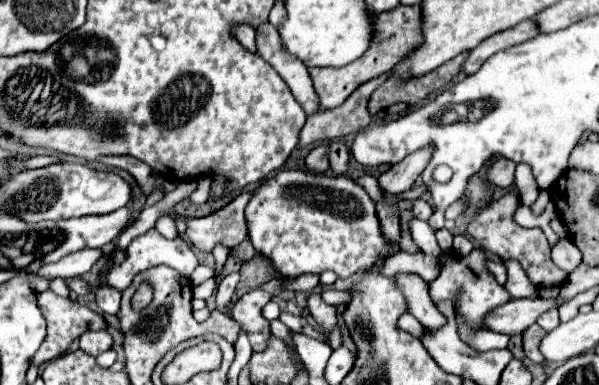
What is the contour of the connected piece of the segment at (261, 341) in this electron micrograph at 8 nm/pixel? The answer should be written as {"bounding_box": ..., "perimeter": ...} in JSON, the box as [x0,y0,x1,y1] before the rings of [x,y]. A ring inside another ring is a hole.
{"bounding_box":[232,288,270,350],"perimeter":[[[256,288],[248,294],[244,294],[234,306],[232,306],[232,318],[246,330],[246,334],[252,336],[250,344],[252,350],[264,350],[266,342],[270,338],[268,320],[262,316],[264,304],[270,300],[270,294],[262,288]]]}

